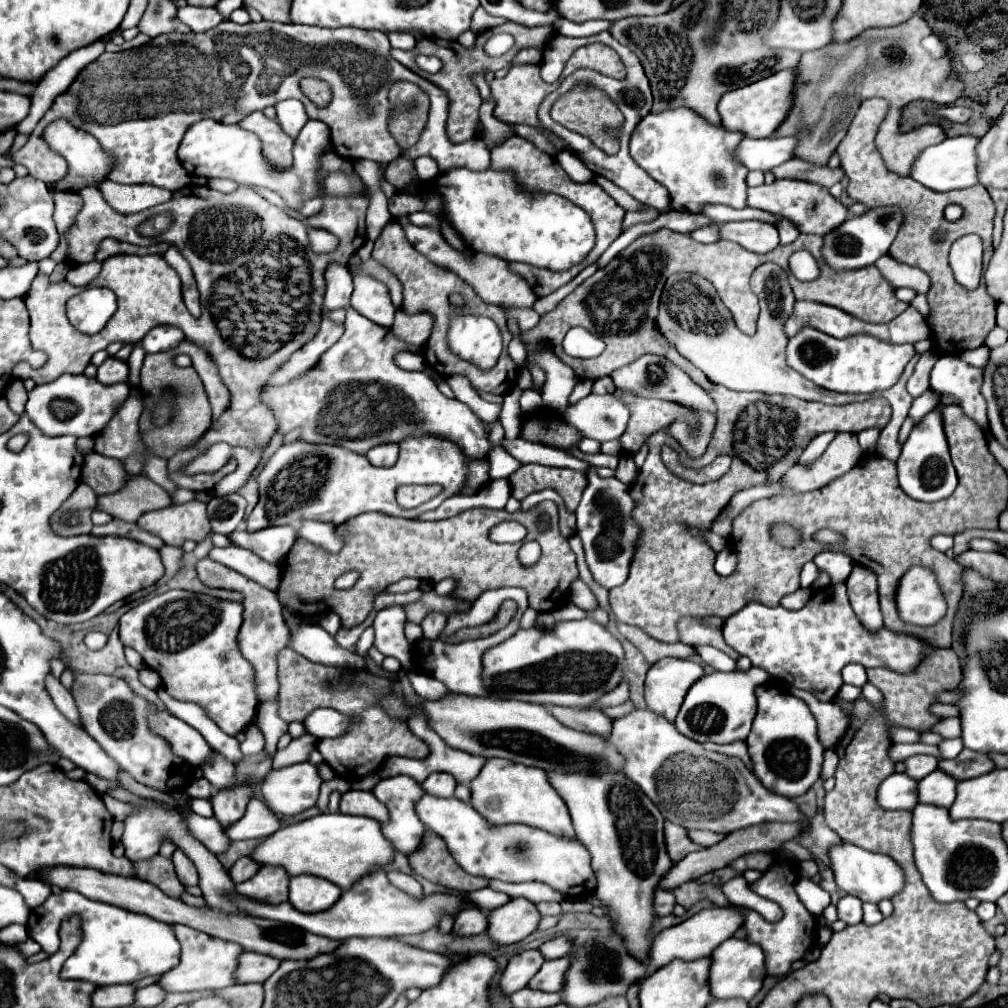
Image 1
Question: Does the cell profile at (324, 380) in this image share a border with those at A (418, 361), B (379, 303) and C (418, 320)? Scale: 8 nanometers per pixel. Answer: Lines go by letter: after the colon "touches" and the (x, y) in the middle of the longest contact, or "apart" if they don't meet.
A: touches (404, 368)
B: touches (359, 311)
C: touches (404, 340)

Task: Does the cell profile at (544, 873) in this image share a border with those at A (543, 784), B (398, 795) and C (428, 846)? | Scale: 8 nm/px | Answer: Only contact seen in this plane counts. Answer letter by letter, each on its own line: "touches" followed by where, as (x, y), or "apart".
A: touches (517, 823)
B: touches (417, 815)
C: touches (453, 857)

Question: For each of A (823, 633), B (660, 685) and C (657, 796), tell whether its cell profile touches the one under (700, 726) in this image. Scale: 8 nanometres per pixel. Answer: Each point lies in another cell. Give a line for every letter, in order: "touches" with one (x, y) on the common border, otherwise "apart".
A: touches (764, 669)
B: touches (686, 694)
C: touches (685, 735)

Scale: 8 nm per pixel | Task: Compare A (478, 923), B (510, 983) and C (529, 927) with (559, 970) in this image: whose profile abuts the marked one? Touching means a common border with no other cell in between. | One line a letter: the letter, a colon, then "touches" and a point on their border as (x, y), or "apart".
A: apart
B: touches (535, 973)
C: apart

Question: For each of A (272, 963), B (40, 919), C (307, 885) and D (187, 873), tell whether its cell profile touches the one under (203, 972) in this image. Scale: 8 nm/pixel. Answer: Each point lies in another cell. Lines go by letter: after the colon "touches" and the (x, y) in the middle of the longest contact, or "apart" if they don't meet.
A: touches (237, 967)
B: touches (180, 951)
C: apart
D: apart

